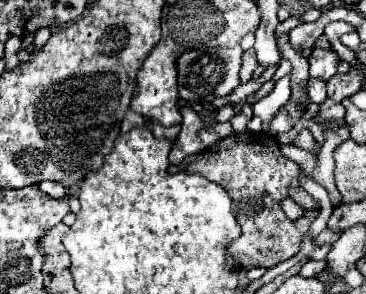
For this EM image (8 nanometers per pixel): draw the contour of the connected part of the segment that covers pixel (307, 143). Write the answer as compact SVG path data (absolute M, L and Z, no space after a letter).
M303 129L303 131L297 135L297 139L293 141L293 145L299 147L299 149L307 149L307 151L317 149L317 141L313 139L313 135L311 135L309 129Z

